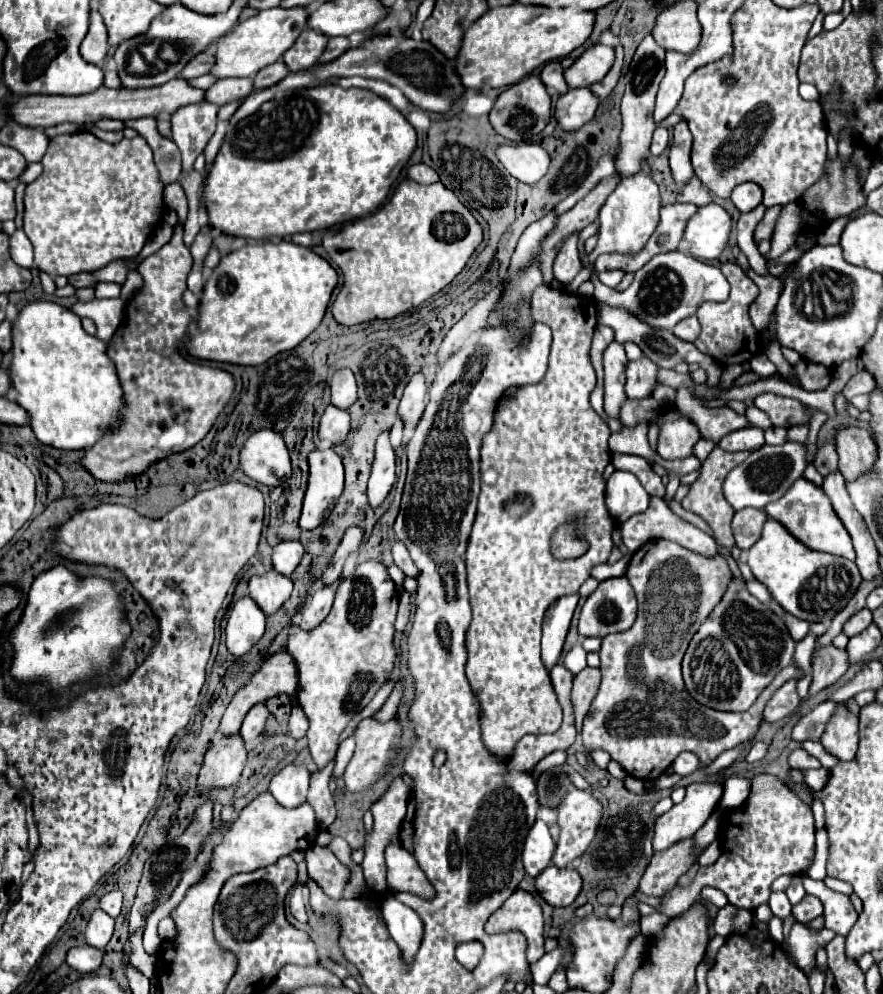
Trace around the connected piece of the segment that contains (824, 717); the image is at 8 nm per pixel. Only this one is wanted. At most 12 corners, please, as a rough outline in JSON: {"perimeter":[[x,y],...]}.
{"perimeter":[[823,702],[793,728],[795,742],[817,740],[835,702]]}

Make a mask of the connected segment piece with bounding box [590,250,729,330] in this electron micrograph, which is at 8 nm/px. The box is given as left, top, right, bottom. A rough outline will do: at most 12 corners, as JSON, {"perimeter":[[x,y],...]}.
{"perimeter":[[677,250],[653,256],[625,292],[593,296],[671,330],[701,302],[721,302],[717,266]]}

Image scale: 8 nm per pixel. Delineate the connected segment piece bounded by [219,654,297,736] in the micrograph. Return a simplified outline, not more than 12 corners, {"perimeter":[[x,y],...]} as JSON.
{"perimeter":[[275,654],[233,696],[219,732],[239,734],[245,714],[279,694],[295,696],[297,666]]}

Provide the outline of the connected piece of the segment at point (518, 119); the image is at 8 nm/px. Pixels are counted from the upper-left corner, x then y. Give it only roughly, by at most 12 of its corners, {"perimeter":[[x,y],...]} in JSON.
{"perimeter":[[539,76],[503,90],[489,114],[497,134],[529,142],[549,124]]}

